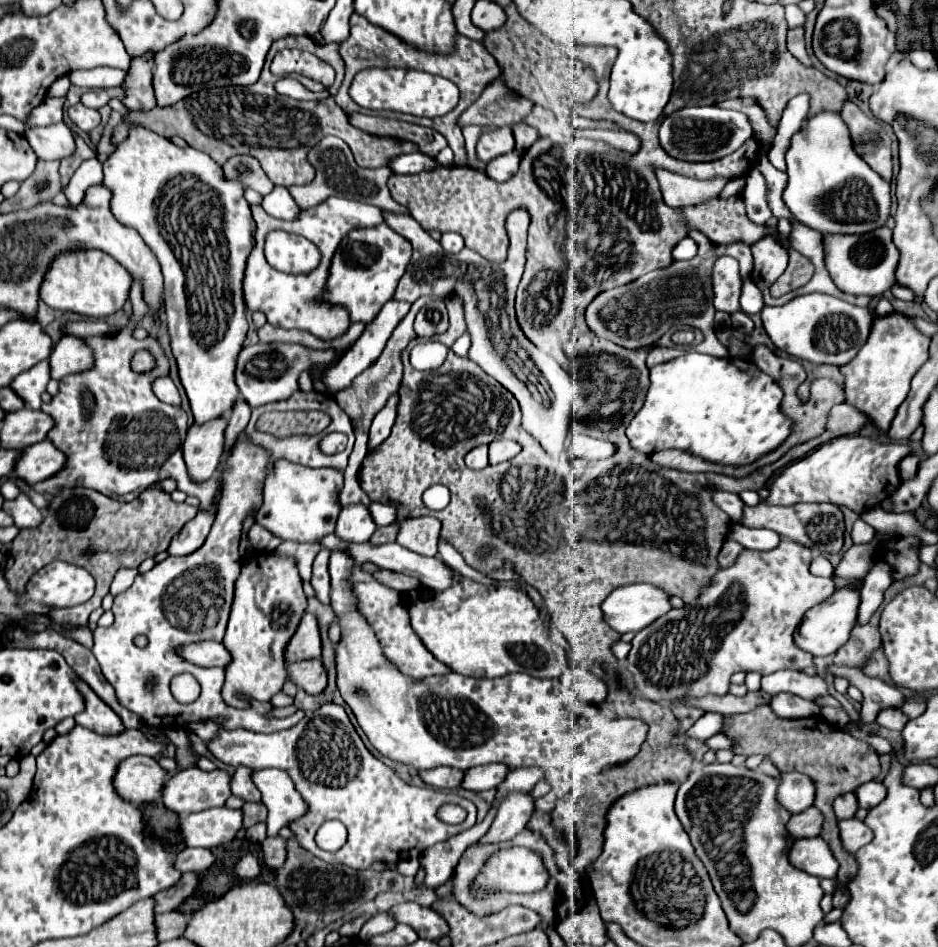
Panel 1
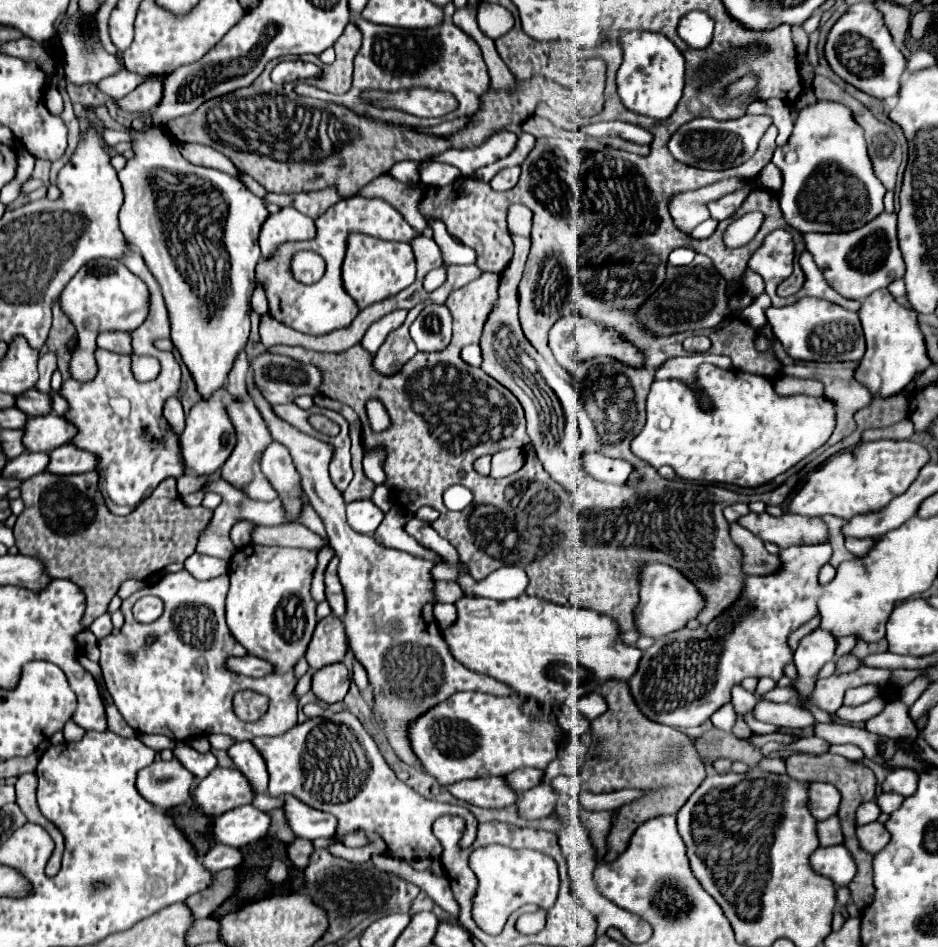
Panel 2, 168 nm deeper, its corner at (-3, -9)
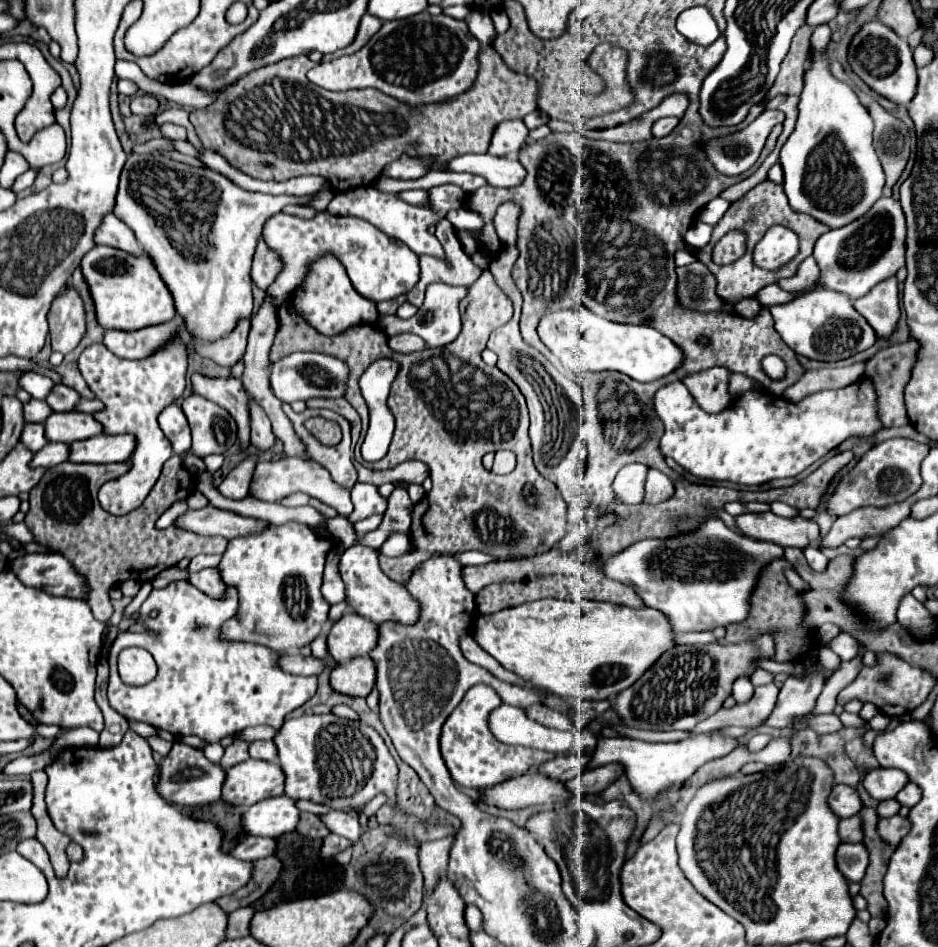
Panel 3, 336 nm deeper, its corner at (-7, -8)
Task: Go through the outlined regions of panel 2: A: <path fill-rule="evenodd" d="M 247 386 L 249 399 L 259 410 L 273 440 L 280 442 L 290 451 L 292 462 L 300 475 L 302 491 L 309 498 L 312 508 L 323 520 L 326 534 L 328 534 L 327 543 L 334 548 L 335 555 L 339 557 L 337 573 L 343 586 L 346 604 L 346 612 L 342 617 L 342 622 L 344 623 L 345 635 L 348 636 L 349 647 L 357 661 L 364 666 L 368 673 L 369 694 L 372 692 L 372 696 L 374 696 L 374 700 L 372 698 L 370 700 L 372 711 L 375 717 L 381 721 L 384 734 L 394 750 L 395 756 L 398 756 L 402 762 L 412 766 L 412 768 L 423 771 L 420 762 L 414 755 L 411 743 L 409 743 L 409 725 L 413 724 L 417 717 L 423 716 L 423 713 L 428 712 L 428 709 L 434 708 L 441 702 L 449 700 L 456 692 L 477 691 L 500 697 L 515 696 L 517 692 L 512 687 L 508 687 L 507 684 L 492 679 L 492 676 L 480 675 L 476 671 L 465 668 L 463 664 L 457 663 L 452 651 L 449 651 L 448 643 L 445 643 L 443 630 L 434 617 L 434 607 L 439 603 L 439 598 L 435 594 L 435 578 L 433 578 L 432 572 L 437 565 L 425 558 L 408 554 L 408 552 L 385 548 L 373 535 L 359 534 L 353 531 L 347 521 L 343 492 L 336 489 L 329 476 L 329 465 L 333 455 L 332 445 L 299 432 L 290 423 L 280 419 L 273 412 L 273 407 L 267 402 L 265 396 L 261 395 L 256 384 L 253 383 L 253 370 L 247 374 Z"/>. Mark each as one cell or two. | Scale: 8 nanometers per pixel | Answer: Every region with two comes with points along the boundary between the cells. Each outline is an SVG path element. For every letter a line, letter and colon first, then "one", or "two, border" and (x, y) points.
A: one

